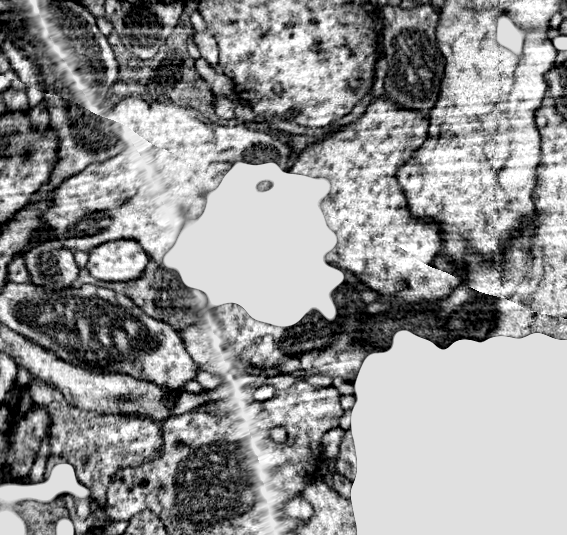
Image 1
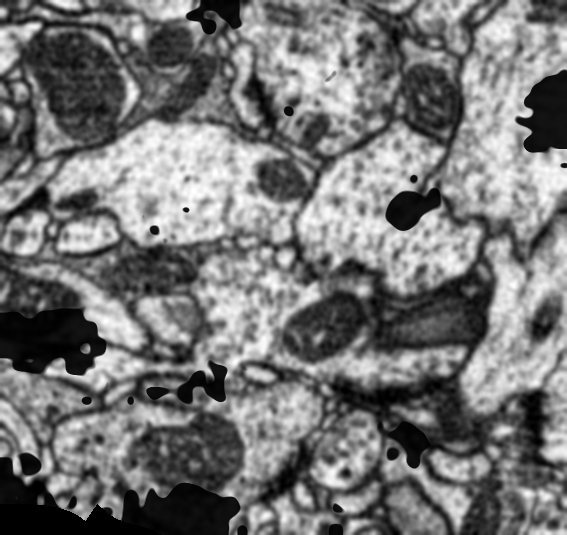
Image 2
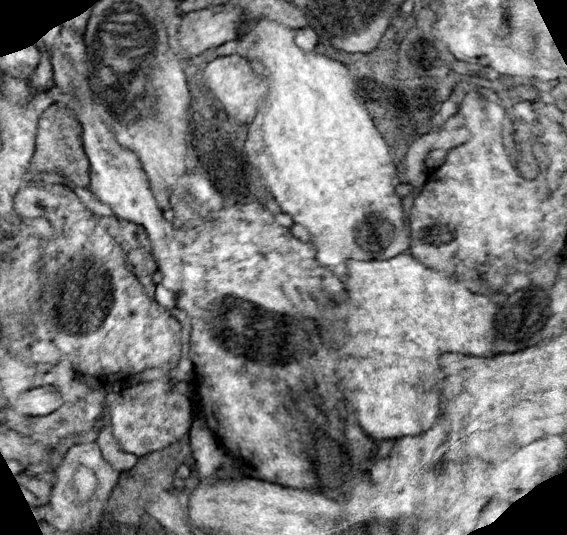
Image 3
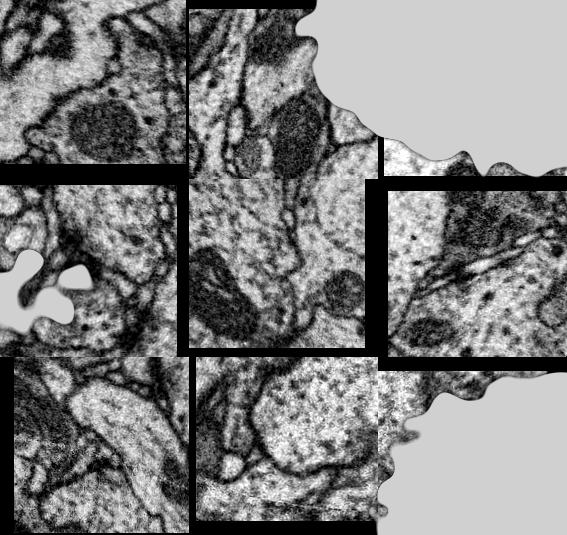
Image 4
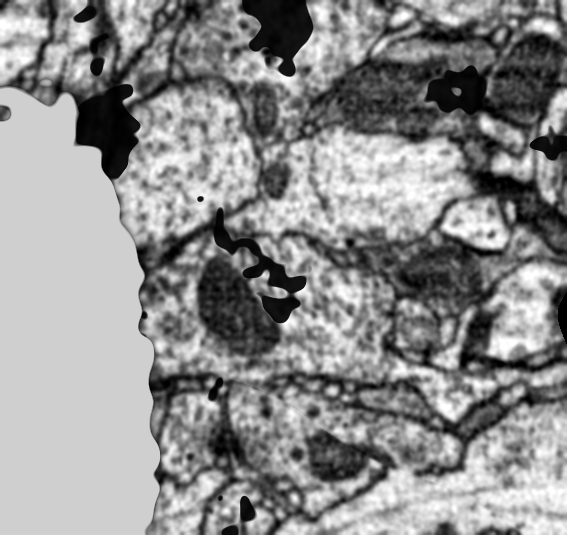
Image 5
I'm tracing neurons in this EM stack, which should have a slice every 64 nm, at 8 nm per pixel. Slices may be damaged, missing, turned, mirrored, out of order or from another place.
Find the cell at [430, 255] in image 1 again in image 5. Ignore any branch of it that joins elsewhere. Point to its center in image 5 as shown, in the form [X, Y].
[186, 159]

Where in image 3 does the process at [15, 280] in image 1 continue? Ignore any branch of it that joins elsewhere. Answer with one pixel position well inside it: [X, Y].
[193, 2]

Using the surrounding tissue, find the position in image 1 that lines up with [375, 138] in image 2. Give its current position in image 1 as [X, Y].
[359, 110]

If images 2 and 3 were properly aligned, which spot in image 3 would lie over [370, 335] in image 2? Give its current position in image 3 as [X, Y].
[262, 373]

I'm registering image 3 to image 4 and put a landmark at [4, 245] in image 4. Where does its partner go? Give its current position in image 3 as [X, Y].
[70, 424]

